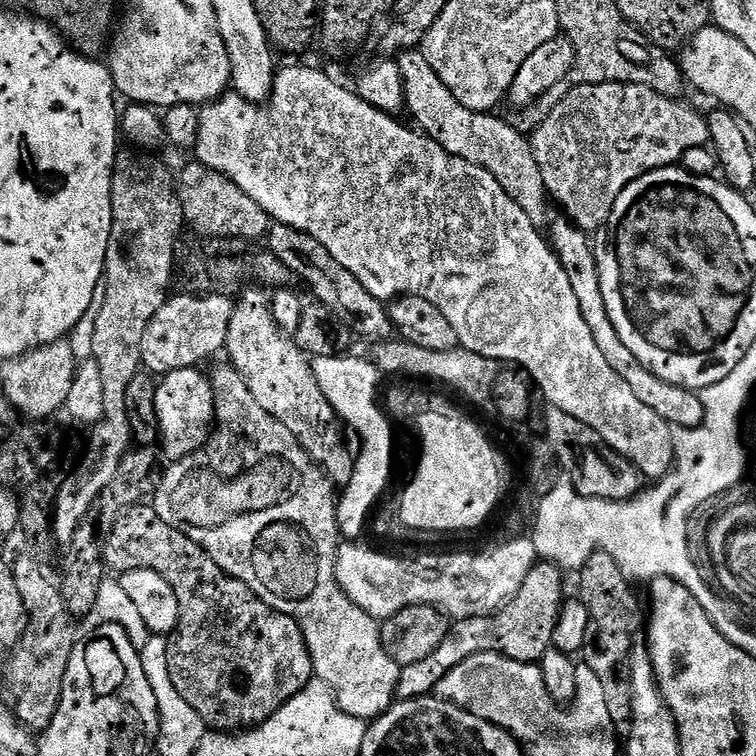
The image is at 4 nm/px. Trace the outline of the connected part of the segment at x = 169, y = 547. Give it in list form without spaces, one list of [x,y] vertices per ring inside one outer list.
[[[137,506],[129,508],[127,512],[117,516],[114,523],[109,527],[113,528],[109,532],[106,532],[102,540],[105,565],[111,571],[113,568],[113,573],[116,574],[129,572],[130,570],[154,570],[158,574],[162,574],[166,578],[166,582],[170,582],[170,586],[178,598],[178,614],[180,615],[176,619],[174,631],[168,636],[168,669],[170,670],[170,682],[174,682],[174,690],[178,690],[178,694],[182,694],[182,698],[186,698],[186,702],[190,702],[190,706],[194,706],[194,710],[198,710],[202,722],[209,729],[235,734],[249,728],[255,728],[257,724],[266,722],[279,708],[286,706],[286,702],[290,702],[290,698],[294,698],[294,694],[298,694],[314,679],[312,655],[306,646],[306,638],[302,634],[298,622],[294,622],[294,618],[290,618],[286,614],[275,612],[273,608],[266,606],[262,602],[262,598],[255,596],[242,581],[233,580],[232,577],[227,576],[212,561],[210,554],[206,554],[202,550],[200,544],[195,544],[193,540],[186,538],[186,534],[182,534],[178,530],[166,526],[166,522],[162,522],[162,518],[158,518],[155,507],[144,507]]]

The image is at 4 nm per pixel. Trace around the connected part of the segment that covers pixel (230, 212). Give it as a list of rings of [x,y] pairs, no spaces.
[[[199,162],[191,163],[186,165],[181,172],[178,172],[178,179],[176,180],[176,193],[182,206],[185,225],[201,237],[242,239],[247,242],[263,241],[267,237],[270,227],[270,218],[266,214],[266,210],[262,210],[262,206],[258,206],[258,202],[254,202],[254,198],[250,198],[250,194],[243,192],[234,181],[226,178],[226,174]]]

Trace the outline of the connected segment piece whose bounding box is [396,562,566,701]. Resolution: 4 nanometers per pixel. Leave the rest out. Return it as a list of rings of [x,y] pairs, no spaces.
[[[538,562],[530,570],[530,574],[522,584],[520,592],[503,607],[493,612],[492,615],[455,621],[449,627],[446,638],[442,638],[442,646],[438,646],[438,650],[434,650],[434,654],[429,654],[427,658],[422,658],[422,662],[414,662],[401,667],[398,686],[396,687],[396,700],[413,700],[414,698],[433,695],[438,682],[442,682],[442,678],[446,678],[446,674],[450,674],[450,670],[454,670],[454,666],[458,666],[458,662],[466,662],[466,658],[470,658],[474,654],[493,652],[523,664],[539,662],[546,654],[546,650],[553,647],[554,630],[556,629],[556,623],[560,621],[560,607],[563,606],[566,599],[564,579],[566,579],[565,573],[557,564]]]

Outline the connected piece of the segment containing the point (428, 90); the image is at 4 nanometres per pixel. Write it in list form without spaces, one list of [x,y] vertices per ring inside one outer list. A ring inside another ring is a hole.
[[[405,50],[400,53],[398,63],[404,83],[404,102],[407,111],[412,111],[412,116],[416,119],[415,127],[428,139],[438,142],[438,146],[442,146],[442,150],[446,150],[446,154],[454,154],[454,158],[462,158],[466,162],[494,174],[498,186],[502,186],[502,190],[506,190],[506,194],[510,194],[510,198],[514,198],[514,202],[518,202],[518,206],[522,206],[522,210],[526,210],[526,218],[530,218],[530,222],[534,222],[537,226],[547,225],[550,220],[550,215],[548,216],[550,197],[542,182],[542,170],[538,170],[538,162],[534,162],[531,139],[525,133],[514,130],[514,126],[507,119],[499,120],[492,112],[475,112],[462,106],[462,102],[458,102],[458,98],[454,98],[454,94],[450,94],[450,90],[444,85],[442,78],[438,78],[438,74],[434,74],[434,66],[430,66],[430,62],[426,62],[423,51]]]

